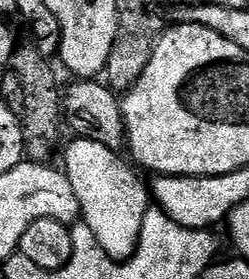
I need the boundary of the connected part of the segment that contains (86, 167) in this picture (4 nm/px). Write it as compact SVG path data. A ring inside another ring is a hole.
M73 138L64 155L63 170L76 193L82 221L92 229L104 253L114 263L124 263L138 249L143 221L150 210L150 191L136 175L137 170L122 161L119 152L100 142ZM136 172L136 173L135 173Z

